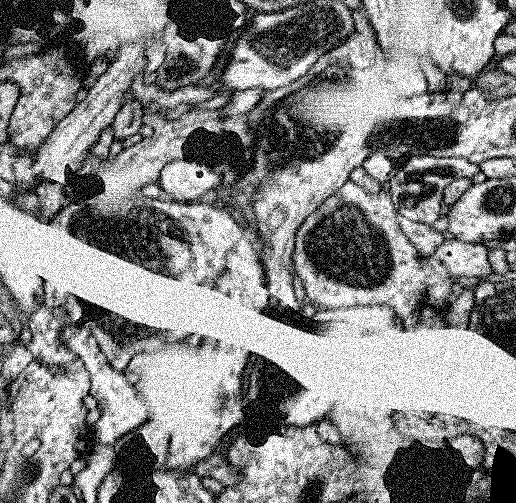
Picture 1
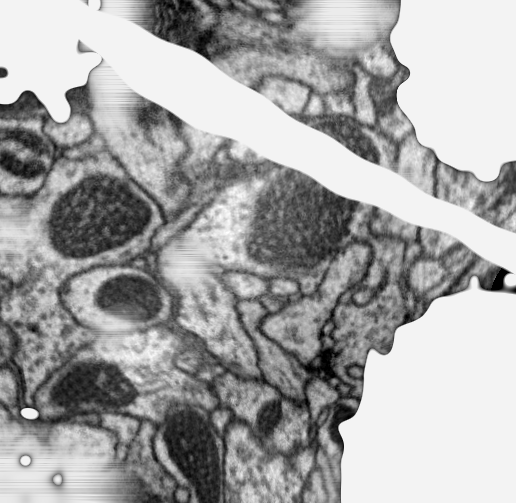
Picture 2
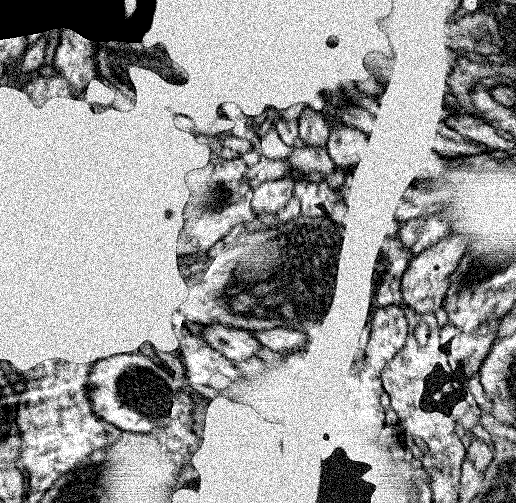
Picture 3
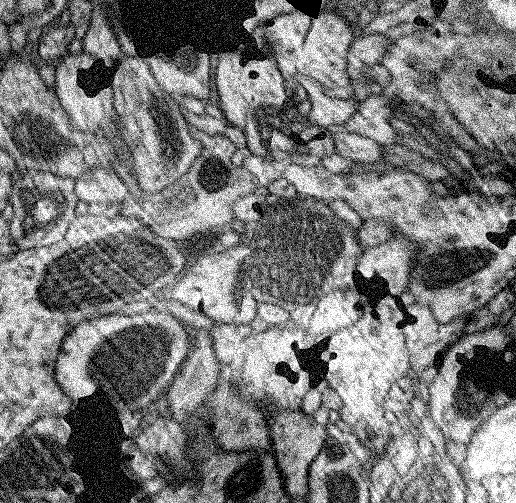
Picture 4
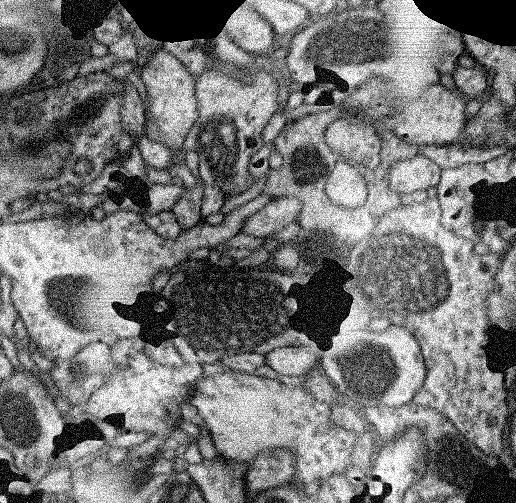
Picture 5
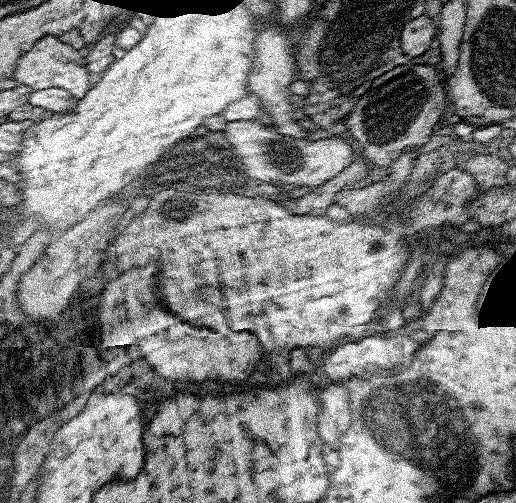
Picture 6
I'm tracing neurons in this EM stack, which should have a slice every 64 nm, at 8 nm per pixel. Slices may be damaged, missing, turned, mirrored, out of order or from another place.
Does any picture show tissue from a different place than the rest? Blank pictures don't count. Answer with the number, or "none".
6

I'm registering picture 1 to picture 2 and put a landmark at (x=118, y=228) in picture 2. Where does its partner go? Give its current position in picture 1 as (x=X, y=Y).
(x=331, y=264)

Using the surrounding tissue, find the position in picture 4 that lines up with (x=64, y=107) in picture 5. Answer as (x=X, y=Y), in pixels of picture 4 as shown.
(x=459, y=54)

